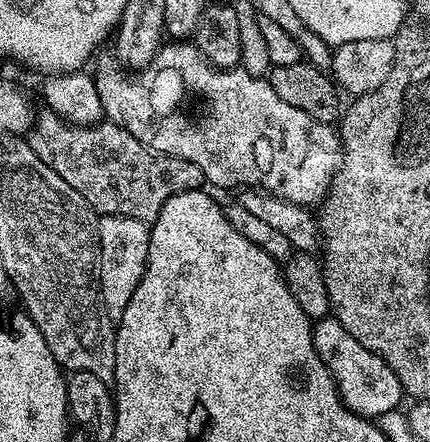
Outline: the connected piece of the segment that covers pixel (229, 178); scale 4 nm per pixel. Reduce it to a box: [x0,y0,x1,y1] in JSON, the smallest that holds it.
[93,42,342,206]

